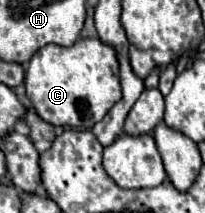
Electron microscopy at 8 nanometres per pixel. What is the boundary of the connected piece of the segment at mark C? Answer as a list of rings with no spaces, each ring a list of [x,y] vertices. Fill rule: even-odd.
[[[81,38],[69,48],[57,44],[43,46],[29,60],[23,84],[39,118],[53,126],[91,130],[121,98],[115,50],[99,38]]]

